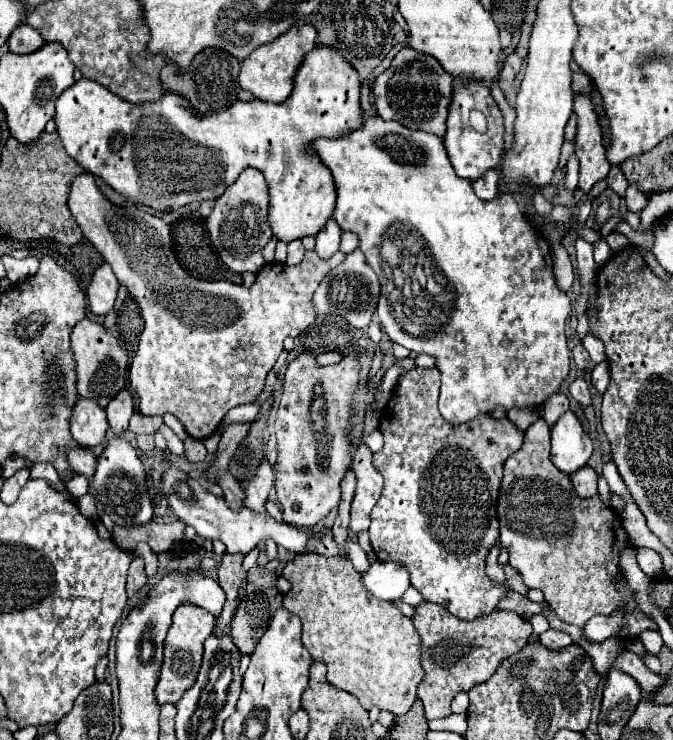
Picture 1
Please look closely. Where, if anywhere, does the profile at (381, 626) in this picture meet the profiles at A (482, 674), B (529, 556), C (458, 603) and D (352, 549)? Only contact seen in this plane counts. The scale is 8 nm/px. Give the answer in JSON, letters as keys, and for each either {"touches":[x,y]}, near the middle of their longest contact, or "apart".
{"A":{"touches":[419,655]},"B":"apart","C":"apart","D":{"touches":[352,565]}}

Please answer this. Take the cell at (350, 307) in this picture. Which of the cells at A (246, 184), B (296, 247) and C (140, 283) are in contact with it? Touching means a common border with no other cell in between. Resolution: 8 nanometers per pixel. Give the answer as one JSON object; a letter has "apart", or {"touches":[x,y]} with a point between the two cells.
{"A":"apart","B":"apart","C":{"touches":[320,282]}}

